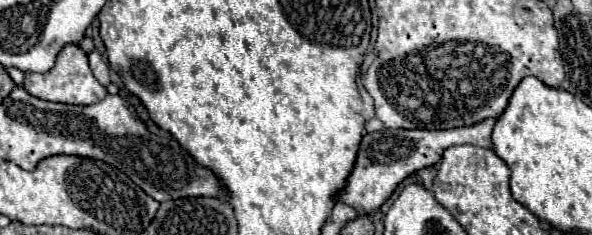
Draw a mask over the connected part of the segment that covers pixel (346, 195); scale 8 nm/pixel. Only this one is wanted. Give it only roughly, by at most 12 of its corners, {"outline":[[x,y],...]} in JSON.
{"outline":[[495,119],[365,133],[337,201],[379,209],[451,145],[491,147]]}

